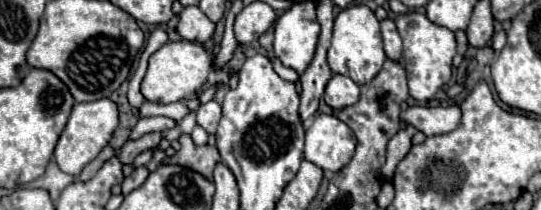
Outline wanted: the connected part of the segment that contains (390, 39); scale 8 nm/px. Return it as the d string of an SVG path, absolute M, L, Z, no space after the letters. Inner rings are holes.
M390 18L382 20L382 38L384 38L384 50L386 50L386 58L398 62L402 56L402 40L398 36L398 30L394 26L394 22Z

